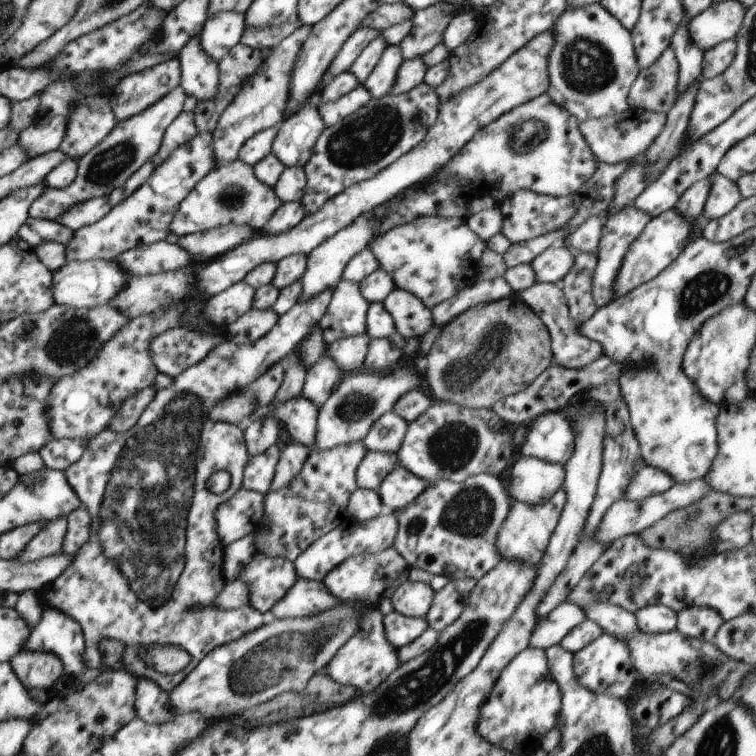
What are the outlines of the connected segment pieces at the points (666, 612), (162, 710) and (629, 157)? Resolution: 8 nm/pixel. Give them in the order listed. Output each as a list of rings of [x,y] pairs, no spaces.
[[[663,604],[641,608],[634,614],[642,633],[657,635],[677,628],[677,612]]]
[[[137,680],[135,690],[136,716],[147,723],[160,724],[173,719],[167,692],[163,691],[154,681]]]
[[[629,106],[626,112],[616,116],[579,121],[579,129],[596,160],[614,164],[632,161],[642,156],[652,141],[660,134],[666,119],[667,115],[664,113],[651,113]]]

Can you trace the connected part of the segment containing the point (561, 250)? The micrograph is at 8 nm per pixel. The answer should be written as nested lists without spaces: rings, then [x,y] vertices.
[[[552,246],[531,262],[538,283],[561,284],[563,278],[575,265],[575,252],[568,247]]]

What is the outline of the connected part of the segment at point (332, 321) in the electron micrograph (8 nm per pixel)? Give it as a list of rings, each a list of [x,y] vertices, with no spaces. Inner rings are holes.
[[[342,280],[332,291],[328,308],[318,322],[326,346],[335,340],[362,336],[367,332],[369,302],[363,297],[359,283]]]

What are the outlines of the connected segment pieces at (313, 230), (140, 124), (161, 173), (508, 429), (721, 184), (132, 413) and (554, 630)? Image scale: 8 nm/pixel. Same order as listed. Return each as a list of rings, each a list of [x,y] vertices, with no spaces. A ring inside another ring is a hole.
[[[552,31],[537,34],[530,42],[527,42],[518,52],[507,58],[496,70],[493,70],[486,78],[479,80],[475,85],[461,91],[445,103],[440,103],[439,113],[436,122],[428,129],[426,136],[409,153],[402,155],[400,159],[390,166],[383,168],[371,179],[353,184],[327,200],[314,214],[306,215],[296,226],[284,231],[282,234],[266,235],[256,233],[245,243],[240,244],[232,251],[219,256],[217,259],[204,264],[195,270],[197,278],[197,288],[201,290],[201,300],[207,301],[223,290],[230,288],[234,283],[240,282],[243,278],[258,265],[266,263],[277,263],[284,257],[304,253],[308,256],[319,244],[327,238],[334,236],[339,230],[352,224],[360,215],[370,212],[376,207],[380,207],[384,202],[394,199],[402,191],[411,188],[411,185],[420,182],[422,179],[434,174],[434,171],[441,169],[469,140],[484,128],[487,124],[494,122],[499,116],[506,114],[514,107],[534,100],[549,89],[549,56],[555,45],[555,36]]]
[[[178,85],[148,110],[144,110],[130,119],[117,121],[116,126],[104,140],[96,143],[90,152],[79,158],[77,175],[72,184],[65,189],[45,186],[44,194],[32,204],[32,209],[29,211],[30,216],[38,219],[51,218],[54,215],[62,216],[78,203],[86,203],[94,197],[108,197],[115,188],[121,187],[157,154],[161,143],[164,142],[166,129],[182,112],[182,105],[186,97],[186,91],[182,85]]]
[[[199,132],[185,145],[173,150],[168,158],[159,164],[150,178],[126,200],[110,209],[98,222],[83,226],[74,232],[72,240],[65,246],[68,261],[110,261],[136,245],[149,245],[164,241],[171,233],[170,223],[178,212],[183,198],[215,166],[213,153],[213,132]]]
[[[448,401],[436,402],[423,412],[415,421],[408,423],[404,440],[397,452],[399,464],[413,472],[427,485],[433,485],[441,480],[451,480],[455,483],[464,482],[468,477],[482,473],[501,476],[502,472],[512,464],[512,427],[507,425],[491,408],[487,410],[469,409]]]
[[[717,170],[709,177],[710,192],[707,196],[703,214],[709,220],[722,218],[742,200],[738,185]]]
[[[145,388],[126,400],[126,403],[122,404],[122,408],[114,416],[108,429],[117,433],[128,432],[138,422],[144,409],[153,402],[157,391],[156,388]]]
[[[566,600],[537,622],[532,631],[529,646],[546,650],[550,646],[558,645],[575,626],[584,622],[586,618],[582,607]]]

